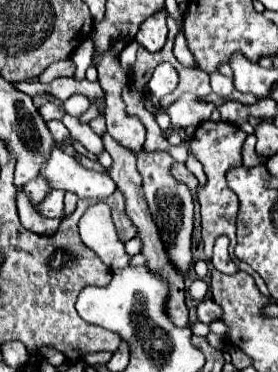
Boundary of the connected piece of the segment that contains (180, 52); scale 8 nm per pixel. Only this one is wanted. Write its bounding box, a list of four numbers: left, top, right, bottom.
[175,33,195,65]

